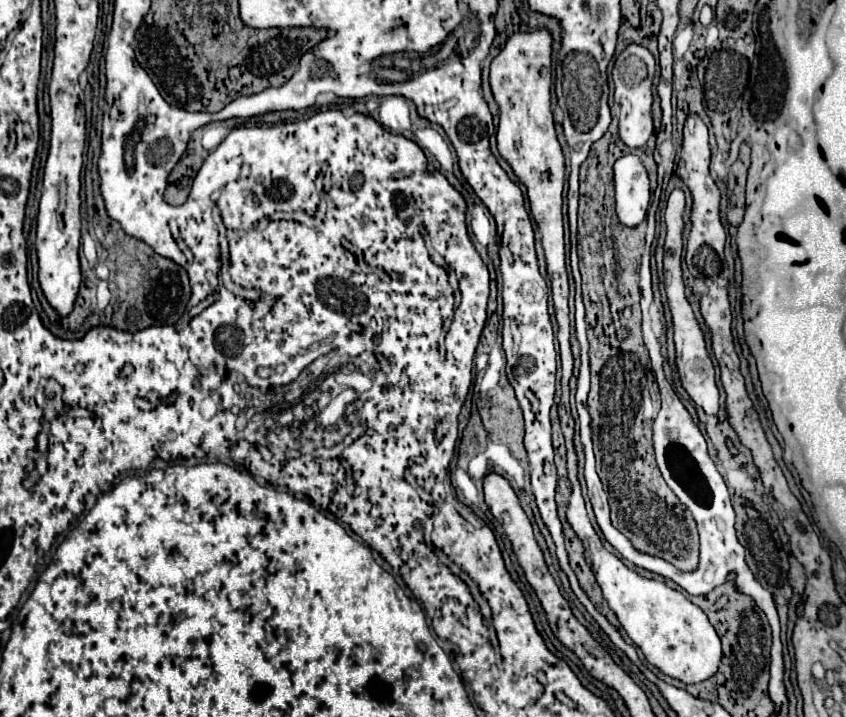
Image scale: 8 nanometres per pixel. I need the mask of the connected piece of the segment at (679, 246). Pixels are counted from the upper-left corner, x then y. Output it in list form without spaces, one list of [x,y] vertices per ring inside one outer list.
[[[673,189],[667,207],[665,207],[665,225],[667,225],[667,237],[665,237],[665,257],[663,257],[663,275],[665,275],[665,291],[667,291],[667,303],[671,309],[671,321],[673,321],[673,341],[675,341],[675,365],[679,371],[679,379],[695,407],[703,409],[706,414],[717,415],[719,410],[719,393],[715,387],[715,369],[707,347],[703,333],[697,325],[697,319],[691,311],[689,301],[685,299],[685,285],[681,275],[681,253],[683,253],[683,209],[685,209],[685,195],[681,189]]]

